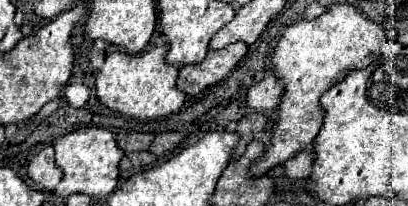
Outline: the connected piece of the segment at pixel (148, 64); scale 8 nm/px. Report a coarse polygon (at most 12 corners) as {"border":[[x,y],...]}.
{"border":[[167,44],[109,54],[95,82],[115,112],[153,120],[187,94]]}

